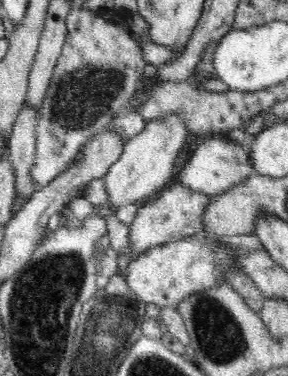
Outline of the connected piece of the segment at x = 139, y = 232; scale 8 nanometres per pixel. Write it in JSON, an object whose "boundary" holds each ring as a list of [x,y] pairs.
{"boundary":[[[185,182],[171,184],[156,200],[139,208],[136,221],[132,227],[132,241],[135,243],[137,254],[146,252],[148,248],[174,242],[186,237],[200,236],[206,230],[206,212],[212,204],[214,194],[207,194],[202,190],[191,188]]]}

